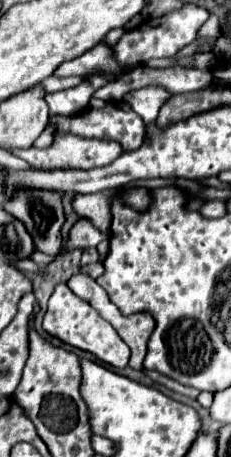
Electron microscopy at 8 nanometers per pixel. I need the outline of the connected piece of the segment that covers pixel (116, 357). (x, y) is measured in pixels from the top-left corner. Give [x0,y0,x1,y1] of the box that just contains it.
[43,283,131,369]

